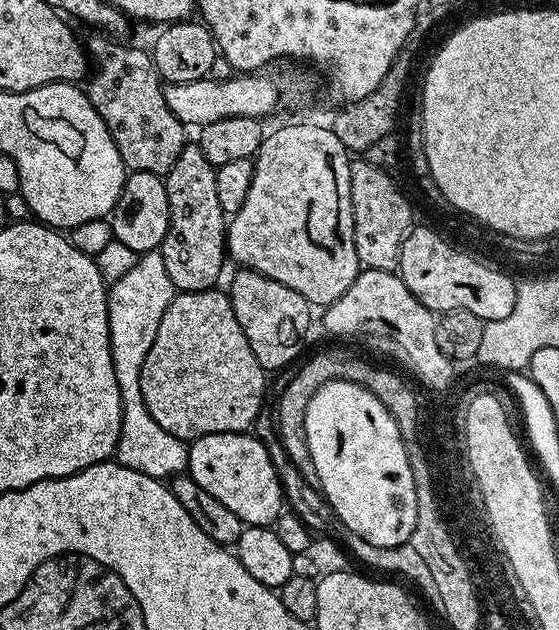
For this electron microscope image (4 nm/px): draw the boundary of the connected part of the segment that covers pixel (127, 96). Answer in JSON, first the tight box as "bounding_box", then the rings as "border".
{"bounding_box":[87,35,187,178],"border":[[[105,35],[93,36],[97,37],[87,41],[87,53],[93,64],[87,77],[87,82],[89,81],[87,92],[91,107],[99,111],[99,119],[103,119],[126,170],[135,173],[153,173],[157,177],[164,178],[165,174],[171,171],[171,167],[175,167],[175,159],[179,159],[179,151],[183,151],[187,143],[187,137],[185,137],[187,127],[175,116],[171,107],[167,107],[163,78],[158,73],[152,56],[146,50],[144,53],[133,45],[120,45],[117,42],[120,40],[110,39]]]}

